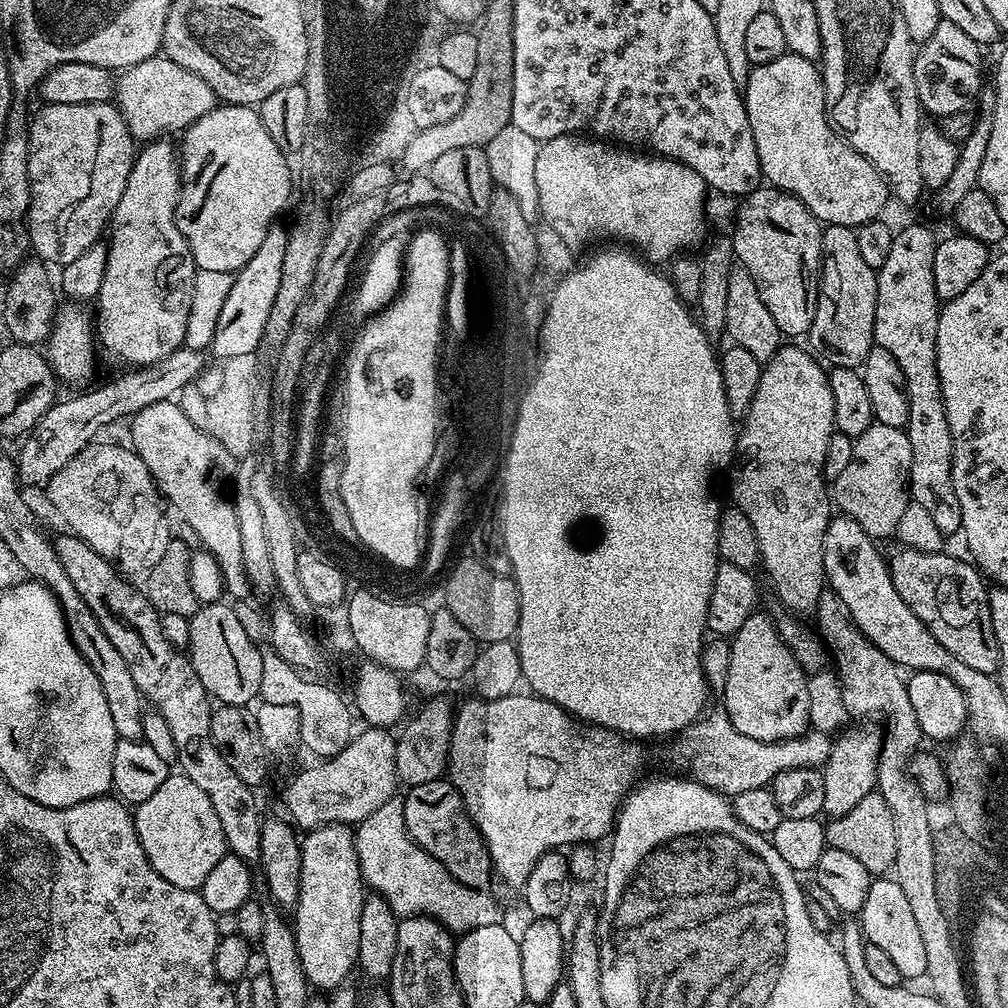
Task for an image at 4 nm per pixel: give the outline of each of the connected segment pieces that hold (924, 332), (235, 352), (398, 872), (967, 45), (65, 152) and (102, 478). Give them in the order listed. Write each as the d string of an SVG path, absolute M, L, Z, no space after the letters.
M908 224L892 237L890 254L886 262L876 273L876 309L874 310L874 330L872 338L875 347L890 350L894 362L902 366L902 374L906 382L906 394L910 402L910 418L907 434L910 438L912 465L908 471L910 496L915 503L925 507L930 518L938 526L941 537L948 538L961 531L962 506L958 506L958 494L952 481L952 435L950 422L946 422L946 406L942 398L942 386L938 378L938 362L936 361L936 339L938 338L938 318L942 302L934 290L934 250L938 243L935 236L924 224Z
M279 224L269 228L262 245L255 251L254 258L235 273L234 282L228 298L218 316L217 327L210 345L212 356L251 356L257 353L264 338L266 320L270 309L278 296L279 283L282 280L282 265L285 262L289 231Z
M401 795L390 797L374 810L357 825L354 835L360 875L365 885L382 896L397 917L426 915L456 934L503 923L502 910L489 891L458 882L443 864L409 838Z
M944 19L938 22L938 30L915 49L912 65L914 66L914 86L918 90L921 109L933 118L949 116L965 111L968 103L980 95L984 80L984 60L980 57L982 45L969 38L954 22Z
M115 103L44 104L41 109L28 126L28 238L39 259L63 266L86 254L105 235L138 148Z
M100 443L88 444L51 476L46 485L48 498L73 535L116 564L125 580L144 586L174 536L171 526L162 524L167 507L146 464L133 449Z

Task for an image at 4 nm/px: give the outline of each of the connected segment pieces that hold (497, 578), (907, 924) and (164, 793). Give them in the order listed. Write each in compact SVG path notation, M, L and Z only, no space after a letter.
M479 559L464 560L448 576L446 607L481 645L512 640L518 626L518 590L511 575L494 574Z
M876 878L871 881L858 919L865 941L880 947L893 960L901 978L908 981L927 973L926 945L922 943L922 933L918 930L918 922L914 922L914 913L910 911L910 901L906 899L906 893L894 878Z
M169 774L146 802L135 805L134 819L138 842L142 842L150 866L174 886L200 889L210 870L226 854L222 822L214 814L211 798L183 774Z

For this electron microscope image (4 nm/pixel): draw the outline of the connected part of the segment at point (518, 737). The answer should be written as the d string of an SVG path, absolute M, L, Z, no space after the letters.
M513 694L506 698L494 698L493 700L482 700L471 698L461 708L455 709L452 717L452 740L449 743L447 775L452 785L460 791L464 800L464 806L468 810L468 816L476 824L484 845L488 847L488 856L492 860L492 870L495 879L501 880L508 888L523 889L526 878L530 878L530 870L534 870L534 862L542 858L542 854L567 849L577 844L597 842L611 833L615 822L616 813L620 805L624 803L624 797L632 791L634 785L641 779L640 771L644 768L643 743L635 739L621 736L618 732L611 732L608 728L597 728L594 724L585 724L571 716L554 702L543 700L541 696L527 694L520 696Z

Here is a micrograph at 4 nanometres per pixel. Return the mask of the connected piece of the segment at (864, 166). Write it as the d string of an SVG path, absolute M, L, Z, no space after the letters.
M785 54L782 58L774 58L774 62L757 64L742 87L742 95L754 134L754 146L758 150L760 170L771 187L798 198L825 225L857 229L883 213L880 211L884 203L890 200L888 186L879 170L855 152L832 127L824 106L824 83L820 81L819 67L813 61Z

